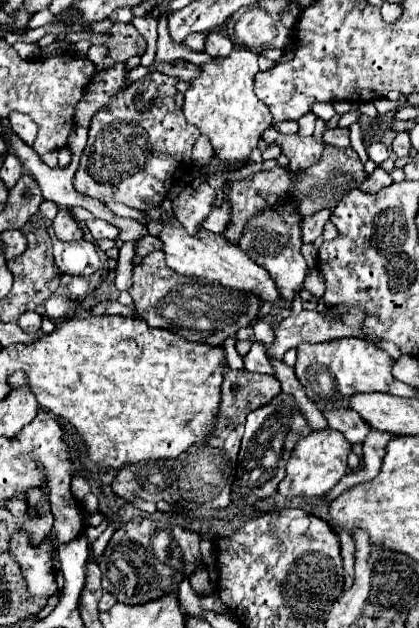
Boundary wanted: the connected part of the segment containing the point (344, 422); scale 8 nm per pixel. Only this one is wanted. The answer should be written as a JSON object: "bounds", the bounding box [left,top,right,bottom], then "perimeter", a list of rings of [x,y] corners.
{"bounds":[323,409,371,443],"perimeter":[[[339,409],[339,411],[331,411],[331,413],[323,413],[327,417],[329,427],[341,431],[351,443],[363,443],[365,437],[371,433],[369,425],[357,417],[357,413],[353,409]]]}

